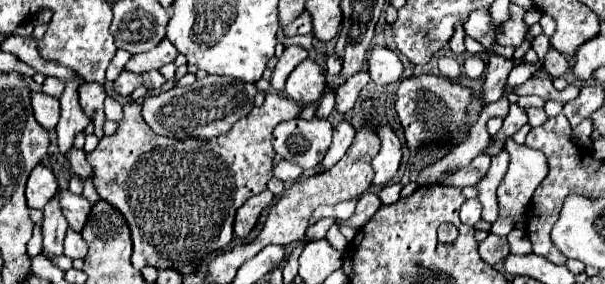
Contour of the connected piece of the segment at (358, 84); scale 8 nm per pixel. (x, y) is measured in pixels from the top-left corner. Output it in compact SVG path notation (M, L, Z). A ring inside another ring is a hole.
M364 69L358 75L350 77L348 83L342 83L340 89L336 91L336 109L340 113L350 111L360 95L360 91L362 91L362 87L368 85L368 81L370 81L370 75L368 75L368 69Z

